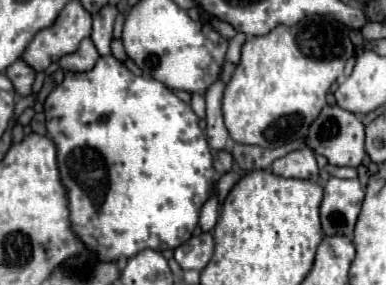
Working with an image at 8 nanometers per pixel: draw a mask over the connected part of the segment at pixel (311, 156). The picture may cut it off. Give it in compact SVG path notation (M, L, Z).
M309 147L291 151L289 155L273 161L271 169L275 175L281 175L281 177L319 181L319 167L315 161L315 153Z

